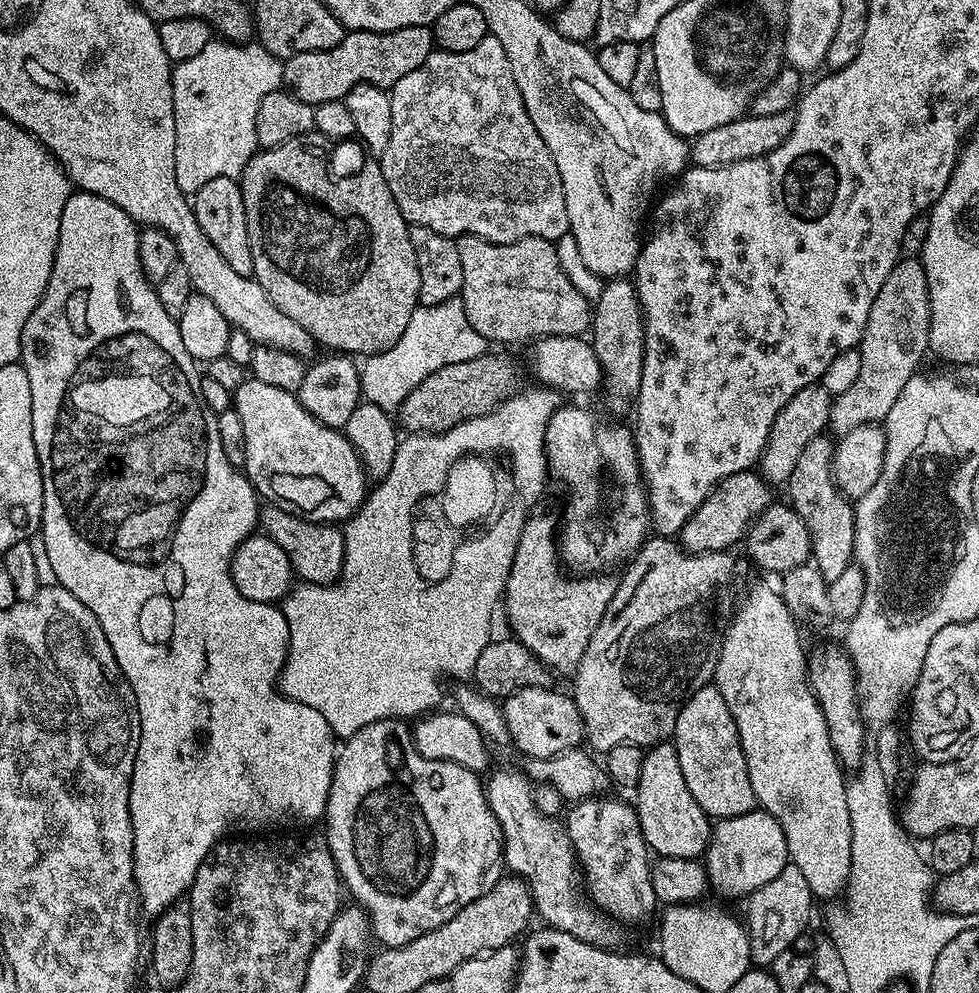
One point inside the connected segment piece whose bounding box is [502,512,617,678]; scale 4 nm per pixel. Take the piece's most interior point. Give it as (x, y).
(555, 619)

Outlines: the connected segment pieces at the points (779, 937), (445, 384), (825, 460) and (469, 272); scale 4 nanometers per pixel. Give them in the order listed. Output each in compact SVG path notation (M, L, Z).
M789 862L778 874L778 878L770 878L766 886L758 886L758 890L749 892L746 897L748 903L748 941L752 963L756 966L771 966L774 958L782 954L782 950L792 947L797 940L805 935L804 927L812 916L814 897L810 890L810 882L798 870L798 866Z
M489 350L478 358L454 362L450 366L442 366L442 370L434 370L430 378L420 382L400 403L399 427L408 434L445 432L470 418L493 412L502 401L517 395L521 391L520 368L514 357L504 353L507 351L496 351L500 352Z
M827 435L815 436L802 450L802 458L794 466L794 474L790 474L786 485L787 499L791 508L806 522L812 539L811 559L816 569L824 575L825 580L831 581L842 575L854 560L854 514L853 501L841 492L832 476L833 441L827 440Z
M462 236L456 240L458 246L458 259L462 261L462 286L460 287L460 299L466 310L466 318L470 322L470 326L474 326L474 330L478 330L478 334L482 334L482 338L489 342L495 342L497 345L508 346L504 344L516 344L519 340L528 340L527 342L535 342L544 336L578 336L583 337L585 333L592 327L592 318L594 315L593 305L582 294L578 294L578 290L574 290L574 282L570 282L570 278L566 278L566 274L562 270L562 262L558 262L558 254L556 253L556 245L551 240L543 240L542 238L522 238L518 242L510 242L509 244L495 244L489 240L483 240L477 236Z

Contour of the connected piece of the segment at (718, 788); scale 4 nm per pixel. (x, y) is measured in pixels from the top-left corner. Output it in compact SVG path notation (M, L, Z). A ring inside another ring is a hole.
M699 688L685 702L670 740L678 750L678 762L682 765L686 786L690 794L694 794L694 802L702 806L707 816L725 820L757 807L754 786L750 786L750 774L738 738L738 726L734 726L730 706L726 706L726 698L722 698L717 688Z

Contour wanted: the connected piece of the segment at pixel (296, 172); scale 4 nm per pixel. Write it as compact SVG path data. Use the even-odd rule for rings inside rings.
M319 134L299 136L290 142L282 142L273 148L260 148L255 151L249 164L241 173L238 183L242 190L242 202L246 206L246 230L250 238L250 254L254 258L252 276L266 290L270 302L286 314L286 318L294 318L302 330L306 330L316 339L317 345L324 344L336 354L351 354L356 358L377 356L380 352L390 350L402 338L406 325L410 322L410 314L420 304L420 275L418 274L418 258L414 254L414 246L410 243L410 225L402 214L394 194L390 194L390 186L386 186L386 178L380 169L380 161L373 153L355 139L334 141L327 140Z

